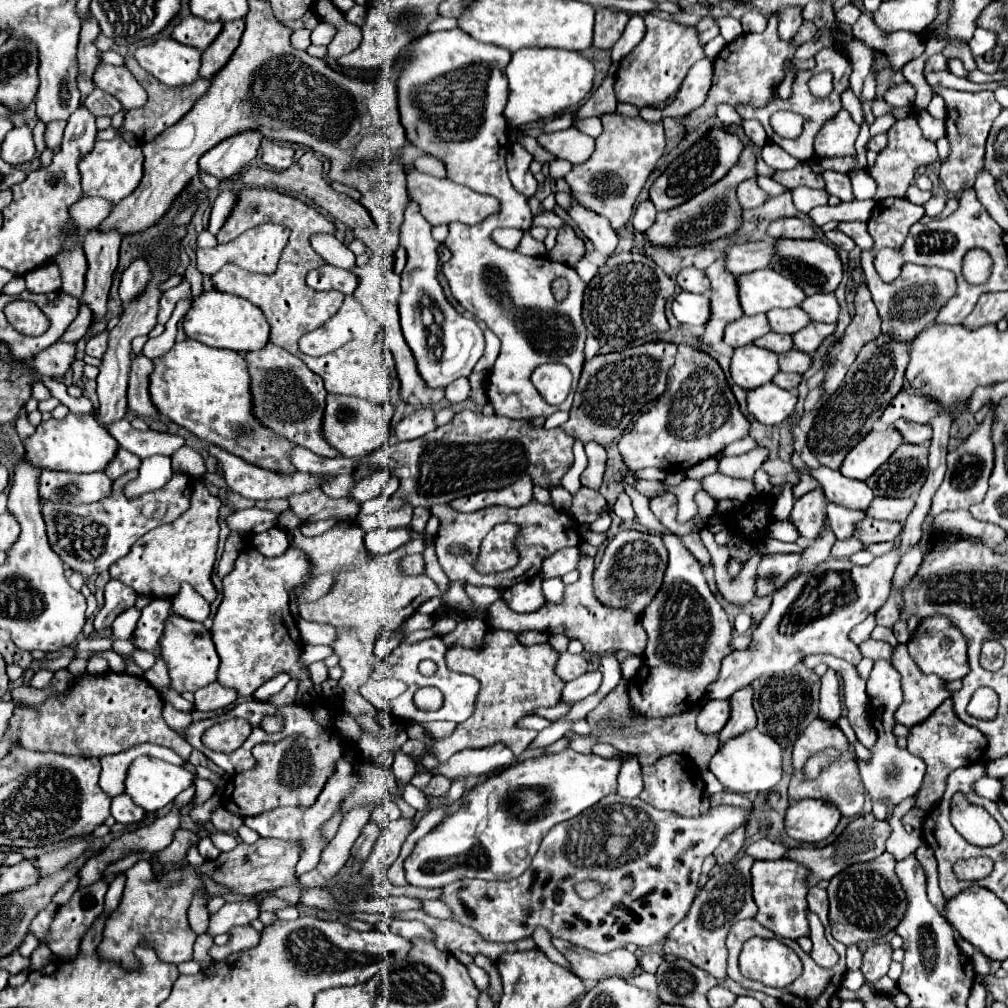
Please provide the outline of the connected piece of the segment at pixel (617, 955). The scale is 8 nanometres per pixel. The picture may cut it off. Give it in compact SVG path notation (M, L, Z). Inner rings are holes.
M553 938L553 946L569 960L571 972L583 978L585 982L591 982L591 980L597 982L605 976L627 976L637 968L635 954L627 952L625 948L617 948L609 954L597 954L557 938Z

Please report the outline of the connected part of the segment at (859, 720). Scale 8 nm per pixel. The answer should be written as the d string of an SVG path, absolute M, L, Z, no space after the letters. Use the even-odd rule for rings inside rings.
M813 654L803 660L807 668L815 668L819 664L827 664L827 668L833 668L837 674L845 680L845 706L849 710L847 718L851 722L851 728L855 730L859 742L865 748L871 748L877 740L877 732L873 732L873 724L869 720L869 700L866 692L867 680L861 680L857 676L855 666L847 664L845 660L837 660L835 656L819 656Z

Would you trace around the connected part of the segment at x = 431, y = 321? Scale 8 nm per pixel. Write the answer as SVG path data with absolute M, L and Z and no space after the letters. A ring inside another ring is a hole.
M409 202L407 210L405 210L405 220L401 226L401 244L407 250L407 266L401 274L401 296L399 296L399 316L401 316L401 330L405 334L405 342L411 348L415 362L417 362L417 370L421 374L421 378L425 380L425 384L429 388L447 388L455 378L461 376L469 376L473 366L477 364L477 360L483 356L483 348L485 348L485 340L483 340L483 332L477 326L475 320L461 316L445 298L439 282L437 282L437 264L439 264L439 256L437 256L437 248L439 242L433 240L431 236L431 224L419 214L419 208L415 202Z

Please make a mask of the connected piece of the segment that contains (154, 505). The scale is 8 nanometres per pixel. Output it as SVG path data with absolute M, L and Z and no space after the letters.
M135 470L119 476L113 482L111 496L93 504L53 504L51 500L43 504L41 512L47 524L49 544L57 552L57 556L65 562L65 566L85 576L99 574L107 570L113 562L123 558L145 532L159 524L173 522L175 518L189 510L193 482L187 472L177 470L163 488L151 494L143 494L141 498L129 500L123 496L123 486L133 478L137 478Z

